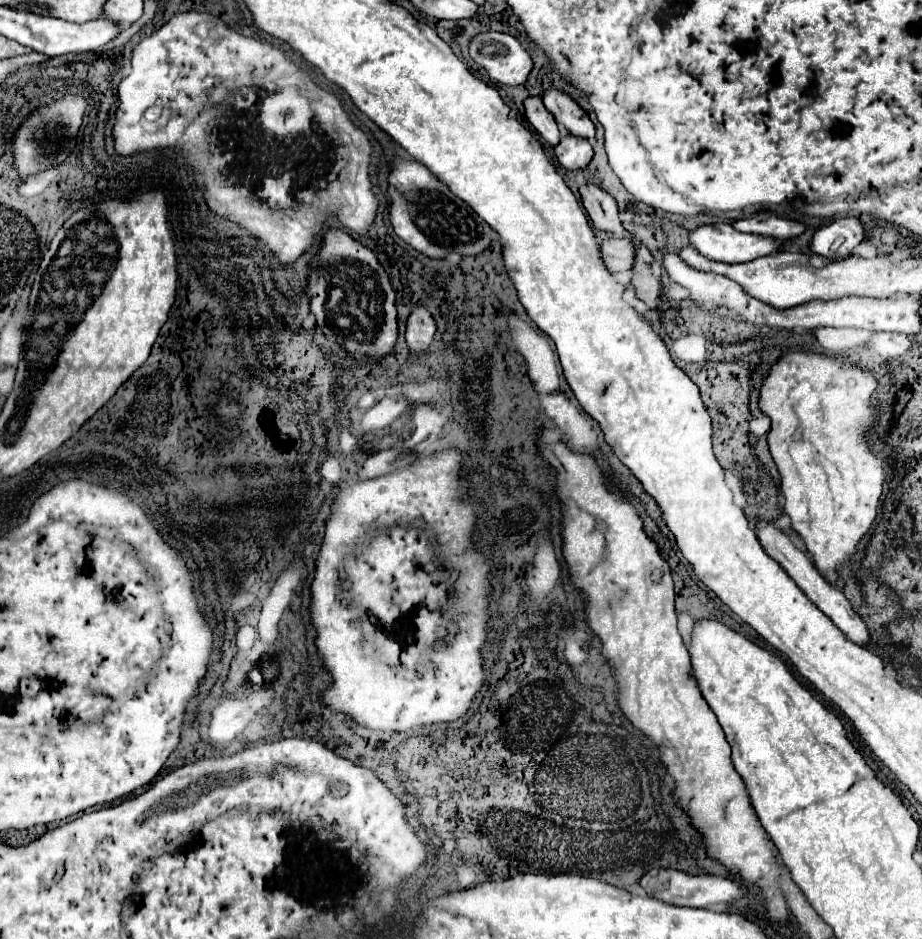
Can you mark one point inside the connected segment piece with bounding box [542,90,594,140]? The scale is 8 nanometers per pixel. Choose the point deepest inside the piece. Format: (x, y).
(568, 114)

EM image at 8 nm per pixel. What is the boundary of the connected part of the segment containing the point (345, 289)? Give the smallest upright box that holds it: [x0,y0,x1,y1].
[310,230,398,358]

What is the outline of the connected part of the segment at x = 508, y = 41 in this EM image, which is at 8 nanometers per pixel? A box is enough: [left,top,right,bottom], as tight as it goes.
[470,32,532,86]

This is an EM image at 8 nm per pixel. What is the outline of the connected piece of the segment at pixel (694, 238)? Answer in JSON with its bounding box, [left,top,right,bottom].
[688,224,782,264]

